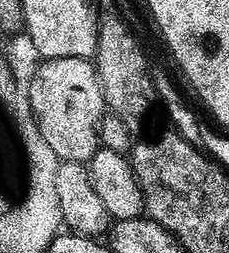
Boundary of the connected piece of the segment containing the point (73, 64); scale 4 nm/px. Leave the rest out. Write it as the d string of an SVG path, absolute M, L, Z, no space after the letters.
M60 57L59 59L48 59L39 62L38 72L30 79L30 91L28 87L28 98L30 100L30 112L34 115L36 125L40 129L40 133L44 137L44 141L48 145L48 149L52 149L52 153L56 153L59 161L64 163L81 163L83 165L89 164L91 157L97 153L100 140L98 138L98 129L102 126L102 116L107 114L108 108L106 106L106 99L102 95L102 86L98 80L98 68L94 66L93 62L88 59L81 59L80 57Z

